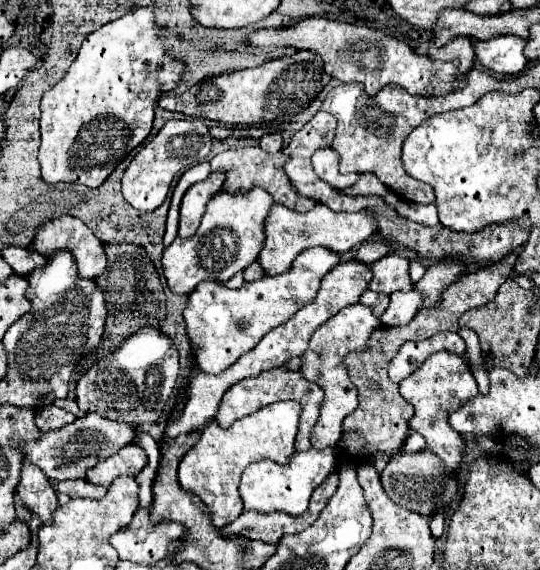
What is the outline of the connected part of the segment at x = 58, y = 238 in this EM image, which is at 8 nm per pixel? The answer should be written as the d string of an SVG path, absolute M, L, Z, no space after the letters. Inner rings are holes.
M62 215L58 219L52 219L48 223L44 223L34 241L32 241L34 249L38 253L42 253L44 257L50 257L56 251L70 251L74 255L74 261L78 265L78 277L80 279L94 279L98 275L102 275L102 271L106 269L106 253L104 253L104 243L94 235L92 229L88 229L78 217L72 215Z

